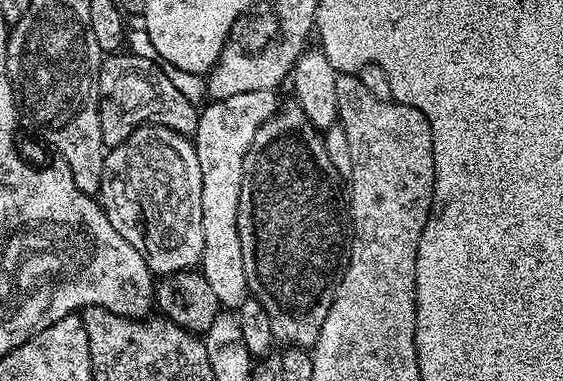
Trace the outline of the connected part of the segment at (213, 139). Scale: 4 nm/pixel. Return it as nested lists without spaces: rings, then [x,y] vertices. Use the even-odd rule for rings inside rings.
[[[234,94],[234,97],[236,100],[228,99],[224,108],[213,108],[208,104],[200,112],[194,133],[202,184],[216,184],[216,188],[220,188],[220,192],[216,192],[216,200],[202,200],[202,208],[208,208],[208,232],[212,232],[212,240],[216,240],[216,244],[208,244],[208,274],[205,278],[210,282],[221,307],[228,310],[238,308],[248,296],[246,274],[240,276],[240,264],[220,256],[220,248],[232,248],[232,252],[236,252],[238,230],[232,232],[232,212],[238,214],[240,199],[236,197],[236,176],[242,178],[242,162],[246,158],[244,136],[248,136],[248,132],[256,132],[260,116],[264,116],[264,108],[272,108],[272,100],[268,100],[268,96]],[[244,116],[248,116],[248,124],[240,124]]]

